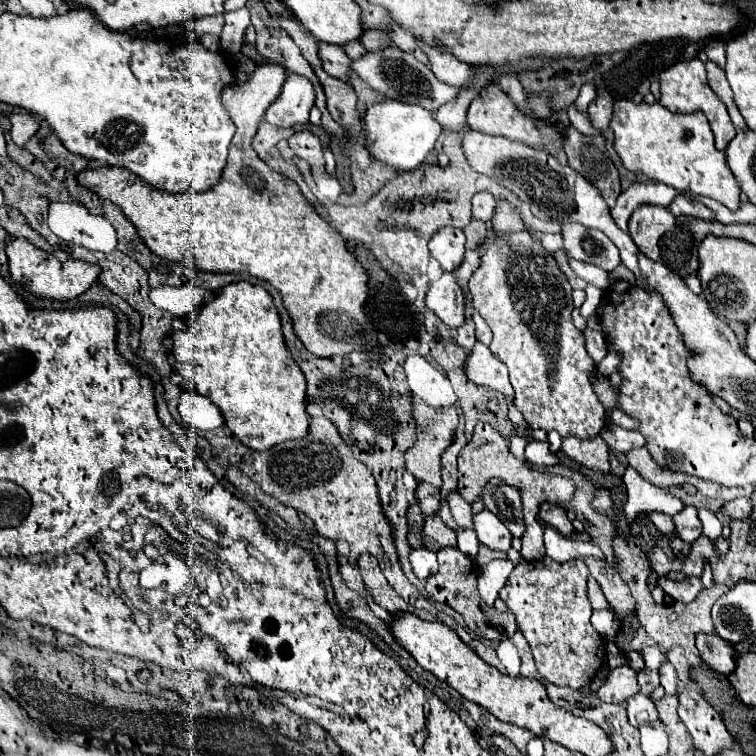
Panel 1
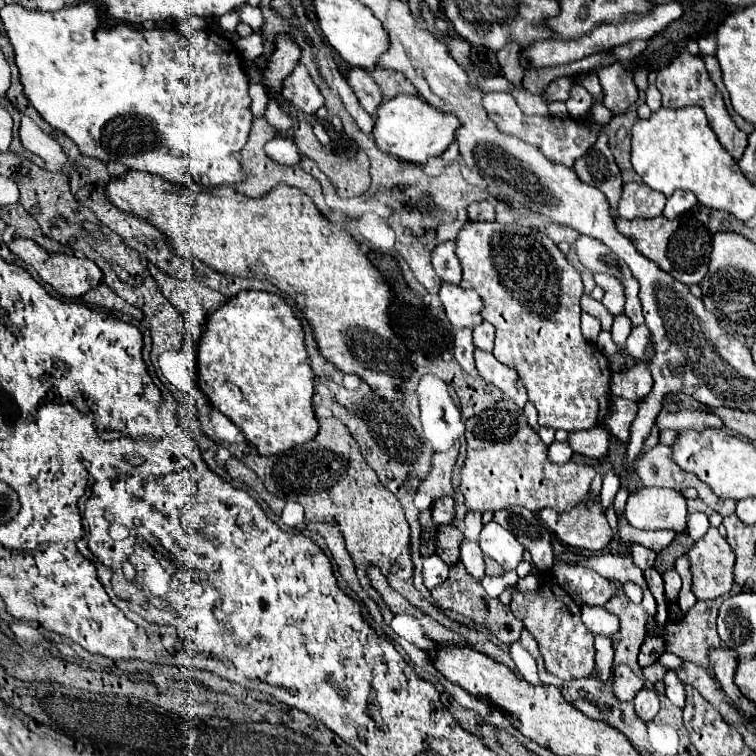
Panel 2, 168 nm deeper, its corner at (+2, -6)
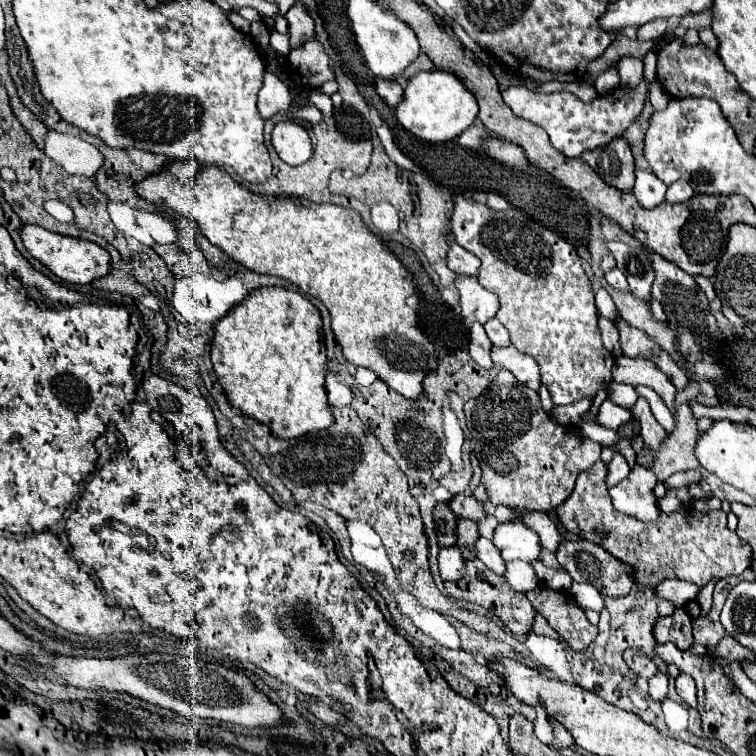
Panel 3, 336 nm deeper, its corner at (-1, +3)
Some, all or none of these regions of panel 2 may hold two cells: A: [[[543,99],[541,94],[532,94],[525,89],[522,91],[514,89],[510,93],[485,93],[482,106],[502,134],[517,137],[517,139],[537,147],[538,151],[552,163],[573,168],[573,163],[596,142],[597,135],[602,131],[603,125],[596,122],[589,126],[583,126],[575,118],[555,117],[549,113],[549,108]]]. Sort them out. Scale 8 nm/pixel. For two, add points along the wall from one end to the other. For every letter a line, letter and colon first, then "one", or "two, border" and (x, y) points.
A: two, border (510, 93), (516, 100), (517, 106), (526, 114), (550, 115)

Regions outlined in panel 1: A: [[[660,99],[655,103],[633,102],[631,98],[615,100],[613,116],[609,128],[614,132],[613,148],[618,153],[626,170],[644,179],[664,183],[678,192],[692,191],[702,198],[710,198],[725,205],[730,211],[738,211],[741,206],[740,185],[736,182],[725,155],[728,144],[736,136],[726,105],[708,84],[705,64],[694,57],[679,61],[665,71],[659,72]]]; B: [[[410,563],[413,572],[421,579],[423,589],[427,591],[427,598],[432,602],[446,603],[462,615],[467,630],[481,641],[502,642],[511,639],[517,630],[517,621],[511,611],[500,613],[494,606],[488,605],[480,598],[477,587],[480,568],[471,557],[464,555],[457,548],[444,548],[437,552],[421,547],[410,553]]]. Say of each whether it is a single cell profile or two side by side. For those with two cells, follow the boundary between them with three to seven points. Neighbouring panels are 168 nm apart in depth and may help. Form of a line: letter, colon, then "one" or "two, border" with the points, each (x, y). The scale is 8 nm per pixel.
A: two, border (656, 100), (677, 113), (699, 109), (707, 119), (715, 146), (724, 152)
B: two, border (437, 552), (438, 569), (422, 583)

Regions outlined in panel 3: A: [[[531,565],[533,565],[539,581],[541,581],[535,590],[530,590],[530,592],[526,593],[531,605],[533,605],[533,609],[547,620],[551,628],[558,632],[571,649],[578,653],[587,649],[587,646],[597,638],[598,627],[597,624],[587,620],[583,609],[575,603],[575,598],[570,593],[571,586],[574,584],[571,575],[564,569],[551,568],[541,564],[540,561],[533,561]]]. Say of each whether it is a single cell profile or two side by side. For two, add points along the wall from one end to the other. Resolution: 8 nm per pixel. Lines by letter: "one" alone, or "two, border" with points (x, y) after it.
A: two, border (541, 582), (558, 591), (569, 591)

